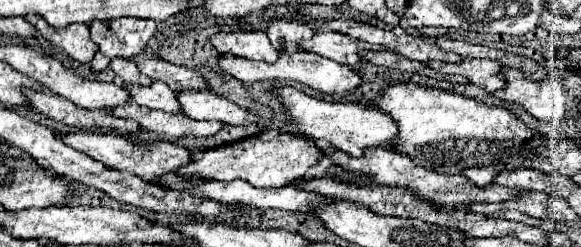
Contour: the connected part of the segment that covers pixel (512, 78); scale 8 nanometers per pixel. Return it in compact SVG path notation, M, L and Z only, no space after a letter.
M504 69L502 75L506 77L506 87L496 91L494 97L524 107L534 119L558 123L564 117L564 87L560 79L540 79L532 81L526 79L518 69Z

